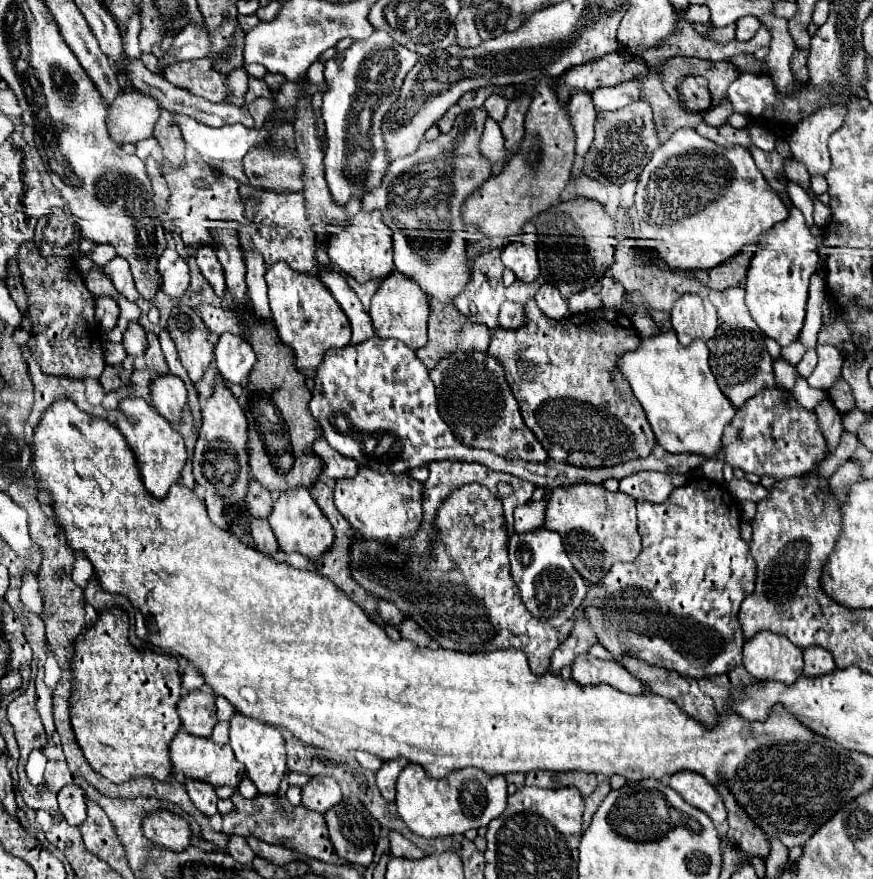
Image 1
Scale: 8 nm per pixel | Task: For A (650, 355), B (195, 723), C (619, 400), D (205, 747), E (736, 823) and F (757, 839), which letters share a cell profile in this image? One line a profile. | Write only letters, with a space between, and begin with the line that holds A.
A
B
C
D
E F

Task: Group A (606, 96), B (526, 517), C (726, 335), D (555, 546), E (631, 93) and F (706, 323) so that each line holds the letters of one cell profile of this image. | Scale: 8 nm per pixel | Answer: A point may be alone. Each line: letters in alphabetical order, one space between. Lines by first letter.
A E
B
C
D
F

